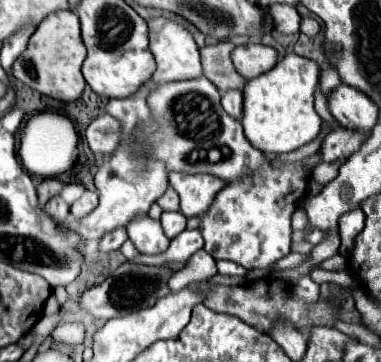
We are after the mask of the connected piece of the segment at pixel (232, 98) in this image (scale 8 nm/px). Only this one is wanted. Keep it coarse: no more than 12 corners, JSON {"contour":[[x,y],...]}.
{"contour":[[228,90],[222,108],[236,120],[242,118],[242,92]]}

